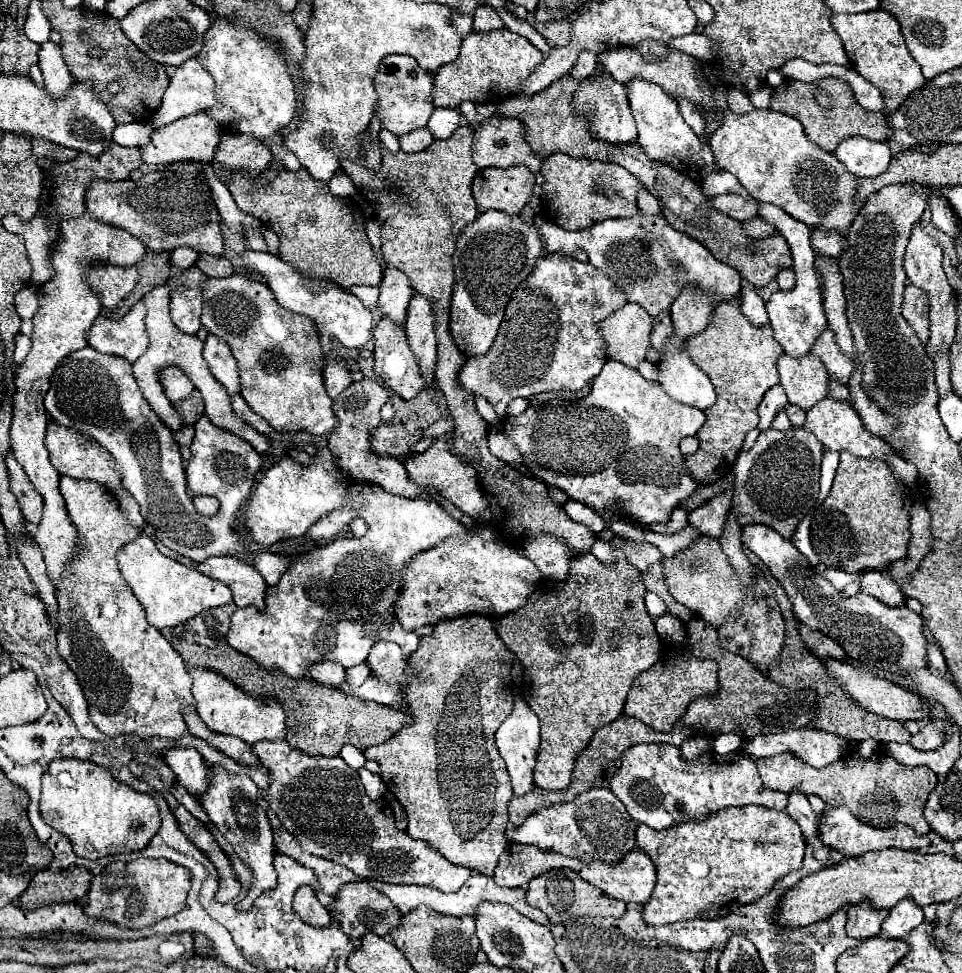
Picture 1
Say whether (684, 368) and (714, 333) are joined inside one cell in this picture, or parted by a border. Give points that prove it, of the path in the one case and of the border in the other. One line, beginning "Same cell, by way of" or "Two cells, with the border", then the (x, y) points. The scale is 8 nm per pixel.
Two cells, with the border (684, 342), (686, 353), (708, 375), (717, 395), (714, 405), (705, 412)

